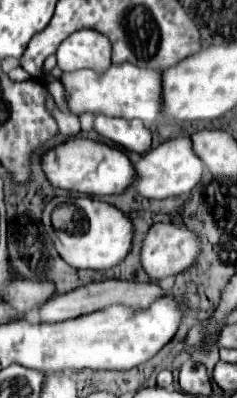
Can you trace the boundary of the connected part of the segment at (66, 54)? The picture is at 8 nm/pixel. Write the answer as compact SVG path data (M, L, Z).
M82 29L72 33L62 45L58 47L58 67L62 71L78 71L78 69L94 69L104 73L110 65L112 47L110 41L96 31Z

